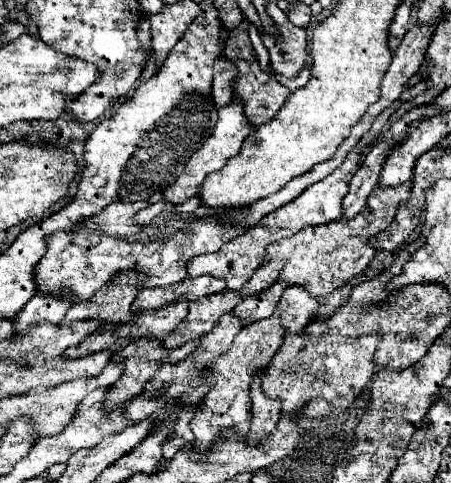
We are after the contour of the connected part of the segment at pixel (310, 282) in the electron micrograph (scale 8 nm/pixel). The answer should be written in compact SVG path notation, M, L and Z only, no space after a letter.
M412 180L404 182L402 186L376 186L366 200L366 208L352 220L338 220L322 226L306 226L294 236L270 244L266 262L276 258L286 260L279 279L257 296L245 298L236 306L234 314L244 318L246 322L258 322L262 318L270 318L284 290L294 284L304 286L314 296L324 296L334 292L336 288L346 286L354 276L362 274L372 262L376 250L370 246L370 238L390 226L398 210L398 204L410 196L410 188Z

